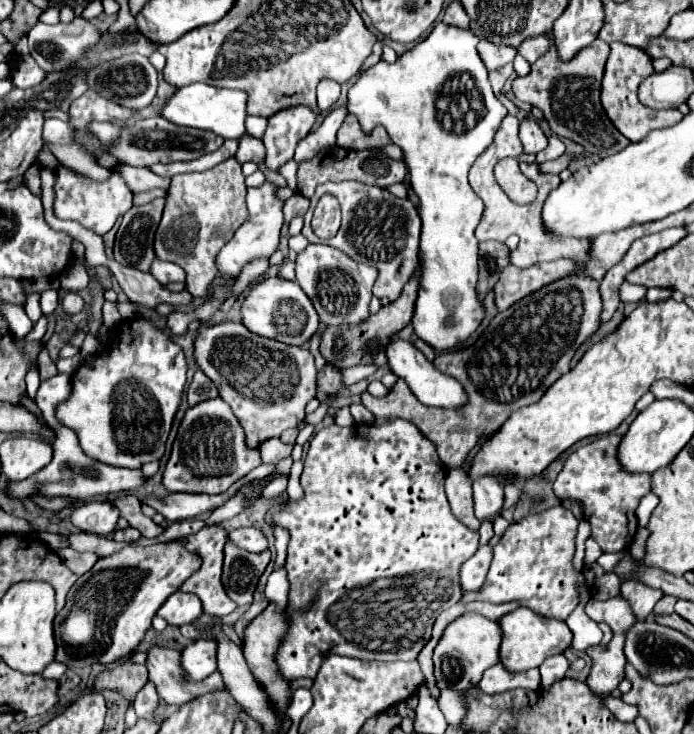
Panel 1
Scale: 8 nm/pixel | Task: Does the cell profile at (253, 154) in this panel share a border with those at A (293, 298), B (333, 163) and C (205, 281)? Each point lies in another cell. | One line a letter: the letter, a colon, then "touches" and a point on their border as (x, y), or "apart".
A: apart
B: apart
C: touches (237, 161)

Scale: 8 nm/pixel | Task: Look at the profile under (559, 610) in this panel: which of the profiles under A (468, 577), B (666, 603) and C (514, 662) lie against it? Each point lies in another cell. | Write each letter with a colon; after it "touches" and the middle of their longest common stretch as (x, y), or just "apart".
A: touches (485, 577)
B: apart
C: touches (542, 614)

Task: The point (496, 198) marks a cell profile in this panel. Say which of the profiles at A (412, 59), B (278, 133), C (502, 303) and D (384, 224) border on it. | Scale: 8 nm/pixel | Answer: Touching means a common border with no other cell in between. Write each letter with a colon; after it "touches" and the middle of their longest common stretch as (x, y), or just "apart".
A: touches (472, 187)
B: apart
C: touches (544, 261)
D: apart

